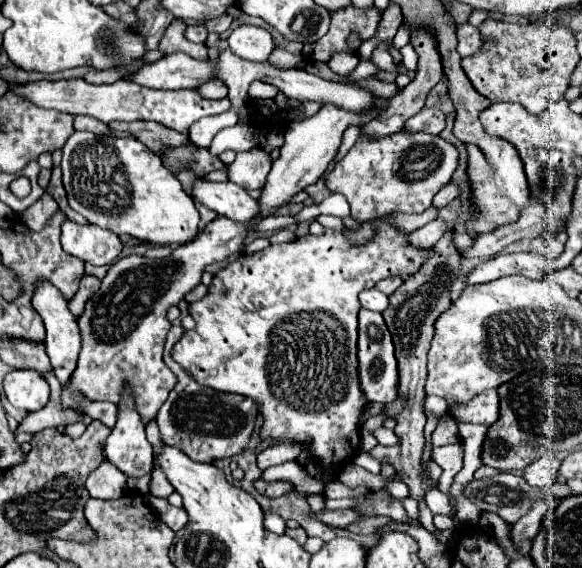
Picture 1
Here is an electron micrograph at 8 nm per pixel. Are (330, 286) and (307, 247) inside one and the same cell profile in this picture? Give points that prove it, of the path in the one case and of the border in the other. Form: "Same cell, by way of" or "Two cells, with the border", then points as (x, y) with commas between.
Same cell, by way of (316, 266)

